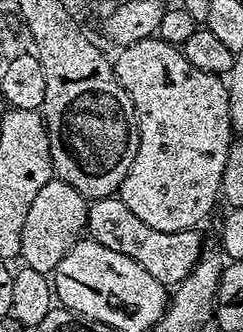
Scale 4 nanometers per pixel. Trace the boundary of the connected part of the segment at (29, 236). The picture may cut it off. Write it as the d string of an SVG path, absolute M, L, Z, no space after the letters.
M61 179L43 180L22 232L21 260L25 266L34 268L45 275L53 274L54 268L72 251L72 247L83 236L88 225L88 201L77 187Z

